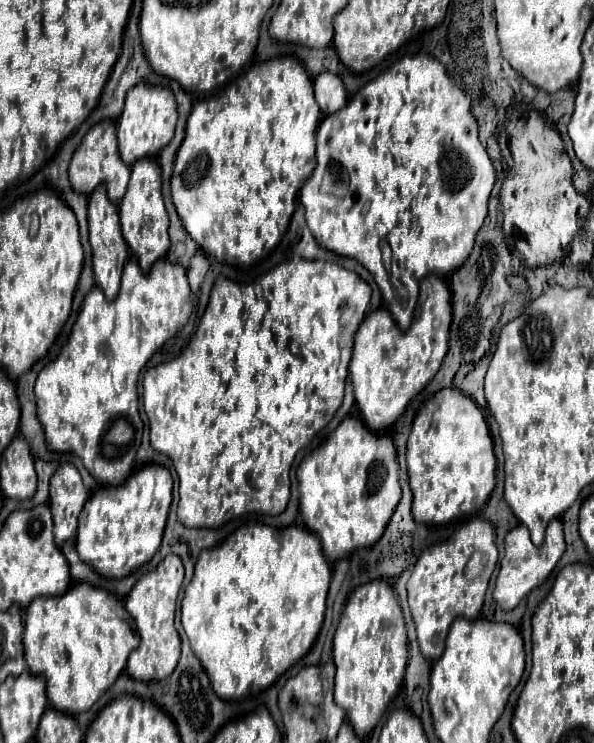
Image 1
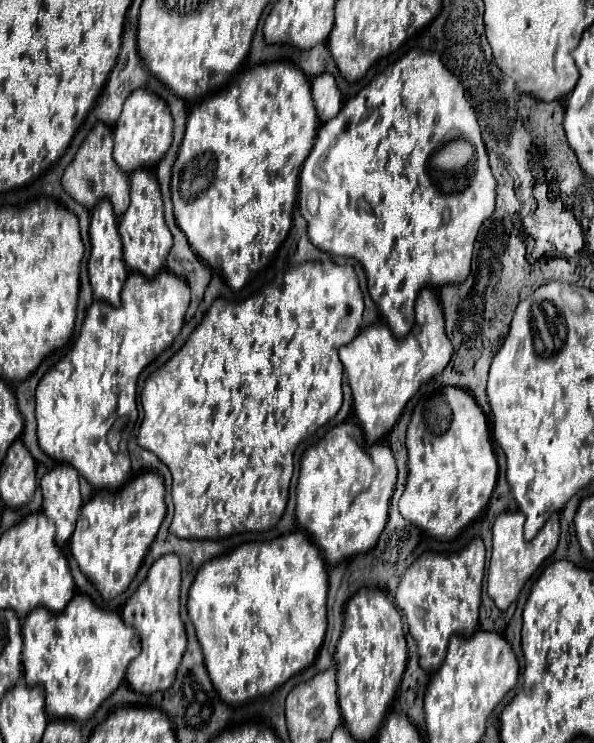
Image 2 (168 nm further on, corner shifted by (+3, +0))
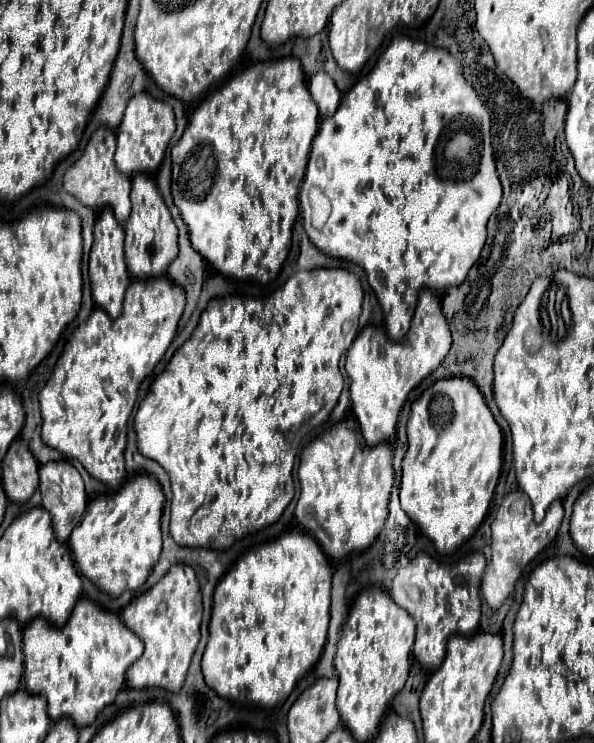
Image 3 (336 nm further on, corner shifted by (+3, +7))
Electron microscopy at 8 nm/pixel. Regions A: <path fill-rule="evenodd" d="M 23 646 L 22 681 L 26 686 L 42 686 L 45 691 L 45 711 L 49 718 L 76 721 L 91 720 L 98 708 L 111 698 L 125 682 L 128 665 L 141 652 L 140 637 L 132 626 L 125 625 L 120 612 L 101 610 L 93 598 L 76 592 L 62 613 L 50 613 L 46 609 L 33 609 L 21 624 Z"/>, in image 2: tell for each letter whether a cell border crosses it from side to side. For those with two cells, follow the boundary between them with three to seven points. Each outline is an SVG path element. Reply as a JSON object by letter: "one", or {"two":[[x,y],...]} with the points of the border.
{"A":"one"}

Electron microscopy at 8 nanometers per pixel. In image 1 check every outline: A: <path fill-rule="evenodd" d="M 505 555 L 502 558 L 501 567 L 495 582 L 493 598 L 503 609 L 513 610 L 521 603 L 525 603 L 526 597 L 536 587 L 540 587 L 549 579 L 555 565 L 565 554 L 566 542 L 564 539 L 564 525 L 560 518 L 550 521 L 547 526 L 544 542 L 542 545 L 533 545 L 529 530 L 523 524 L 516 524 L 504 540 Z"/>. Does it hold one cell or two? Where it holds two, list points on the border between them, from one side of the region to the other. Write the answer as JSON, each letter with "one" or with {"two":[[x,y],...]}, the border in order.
{"A":"one"}

